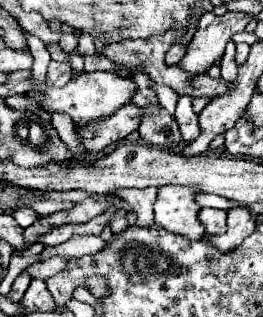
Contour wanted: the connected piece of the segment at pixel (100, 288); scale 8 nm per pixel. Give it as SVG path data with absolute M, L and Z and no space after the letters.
M90 277L90 279L86 279L84 287L86 287L96 299L104 299L104 297L110 293L110 289L106 287L106 279L98 279L98 277Z

